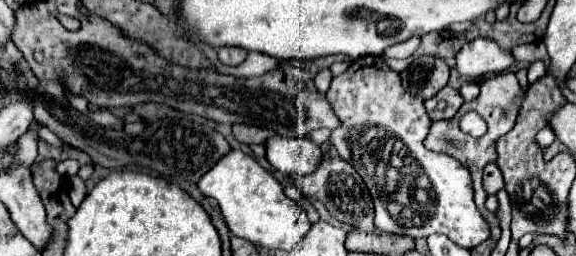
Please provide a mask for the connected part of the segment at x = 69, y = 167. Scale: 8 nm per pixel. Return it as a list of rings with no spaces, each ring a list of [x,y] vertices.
[[[76,160],[63,161],[57,165],[57,172],[63,177],[77,175],[80,165]]]

